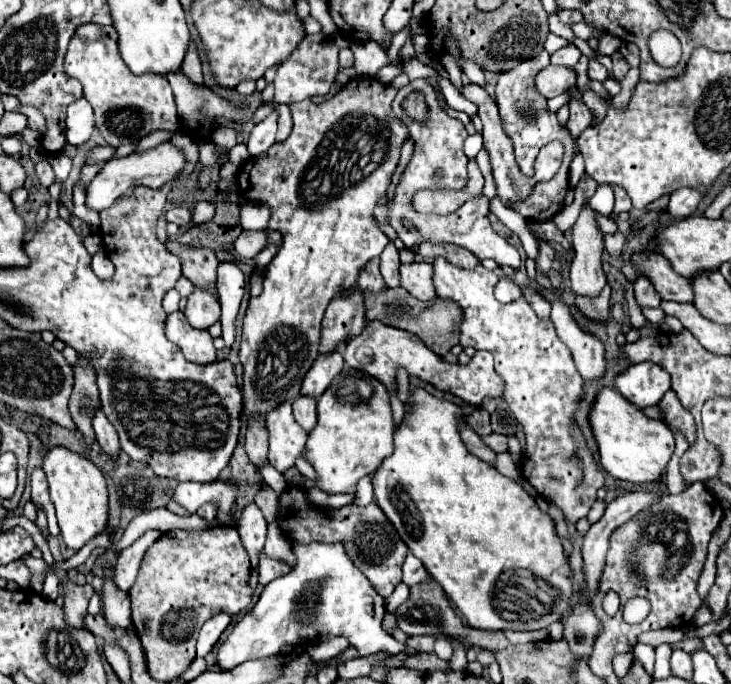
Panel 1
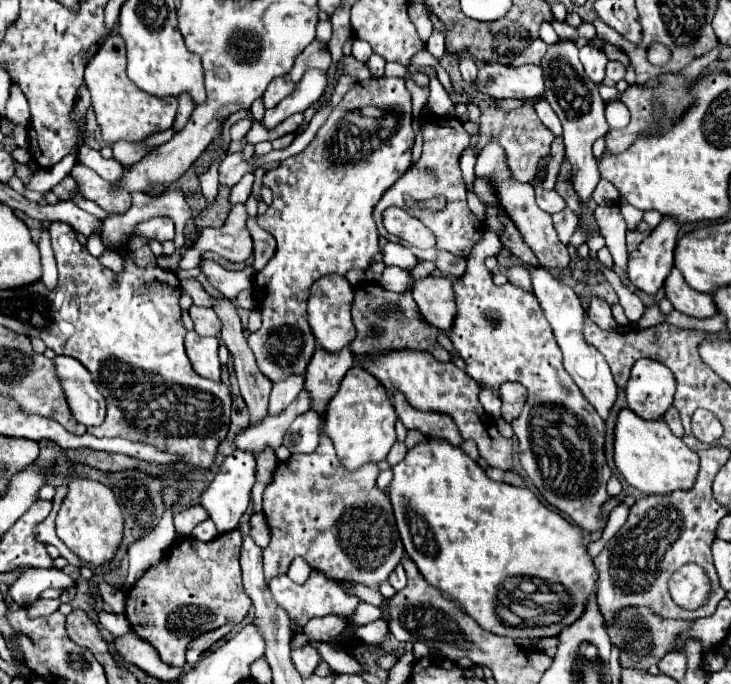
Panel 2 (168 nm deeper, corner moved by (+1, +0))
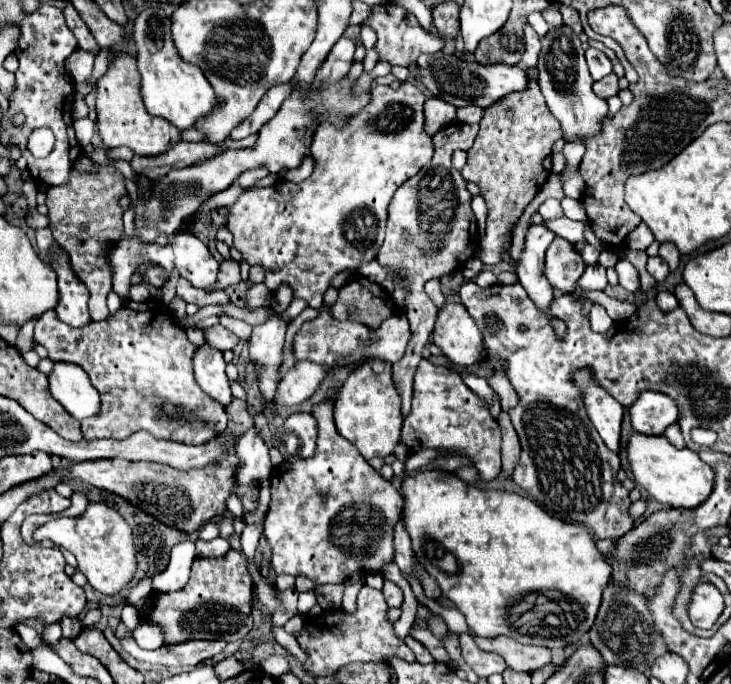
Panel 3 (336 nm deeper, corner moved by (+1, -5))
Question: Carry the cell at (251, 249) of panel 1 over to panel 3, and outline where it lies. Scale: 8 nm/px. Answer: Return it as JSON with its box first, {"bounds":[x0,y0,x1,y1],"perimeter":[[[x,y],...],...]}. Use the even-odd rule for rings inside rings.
{"bounds":[213,260,241,290],"perimeter":[[[225,260],[219,268],[219,278],[217,278],[217,286],[213,286],[213,290],[225,290],[227,286],[233,286],[241,280],[239,276],[239,264],[233,260]]]}

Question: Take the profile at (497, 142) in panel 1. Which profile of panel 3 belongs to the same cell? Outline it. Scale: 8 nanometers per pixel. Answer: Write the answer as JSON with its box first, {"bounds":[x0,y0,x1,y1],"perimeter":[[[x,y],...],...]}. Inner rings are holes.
{"bounds":[545,238,587,296],"perimeter":[[[555,238],[551,246],[547,248],[545,258],[545,278],[549,284],[569,296],[575,296],[577,280],[583,276],[587,264],[581,260],[581,256],[573,250],[571,242],[565,242],[565,238]]]}

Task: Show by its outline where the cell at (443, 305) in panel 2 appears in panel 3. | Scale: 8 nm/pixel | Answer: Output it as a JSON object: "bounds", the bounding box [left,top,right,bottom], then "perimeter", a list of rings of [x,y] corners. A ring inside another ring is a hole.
{"bounds":[433,300,485,368],"perimeter":[[[447,300],[439,310],[433,344],[441,348],[443,356],[457,366],[471,368],[481,364],[485,358],[485,342],[481,338],[481,330],[469,316],[463,304]]]}

